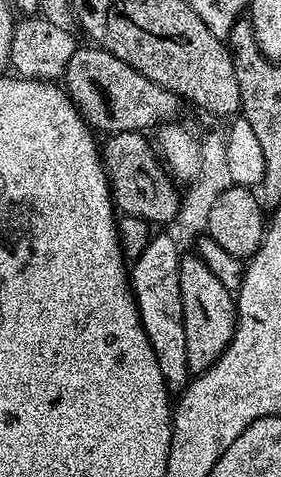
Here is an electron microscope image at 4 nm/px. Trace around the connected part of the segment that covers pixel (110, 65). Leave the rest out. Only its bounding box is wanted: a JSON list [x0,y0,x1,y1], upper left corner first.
[63,46,183,134]

